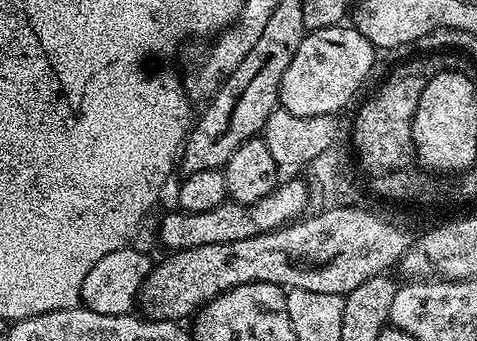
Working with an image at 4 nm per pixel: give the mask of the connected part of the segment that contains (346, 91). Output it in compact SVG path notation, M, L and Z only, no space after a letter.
M341 23L305 32L302 43L298 43L298 51L294 51L294 59L290 59L290 67L286 67L280 84L279 104L292 115L327 117L339 114L339 109L351 103L352 96L371 75L377 53L373 42L363 37L359 29L346 26Z

